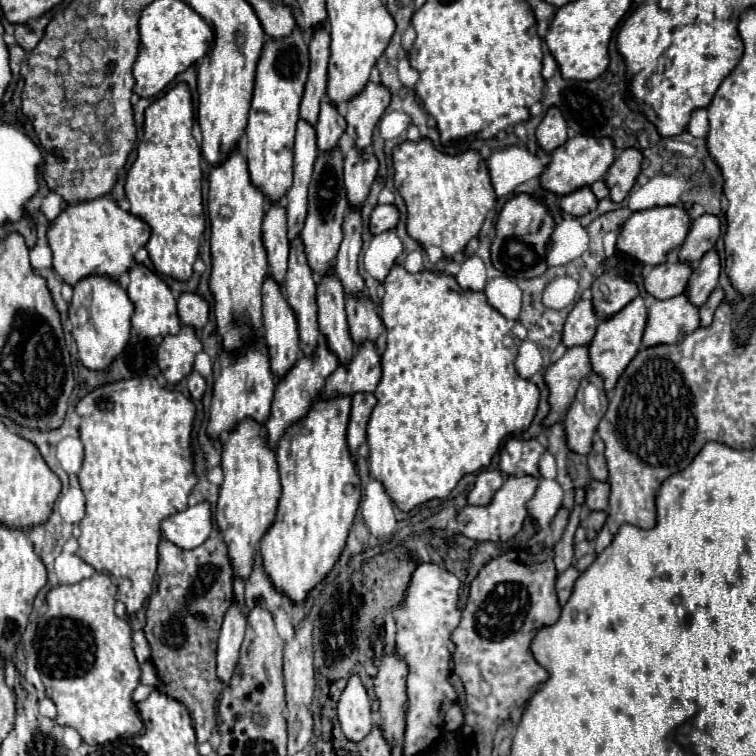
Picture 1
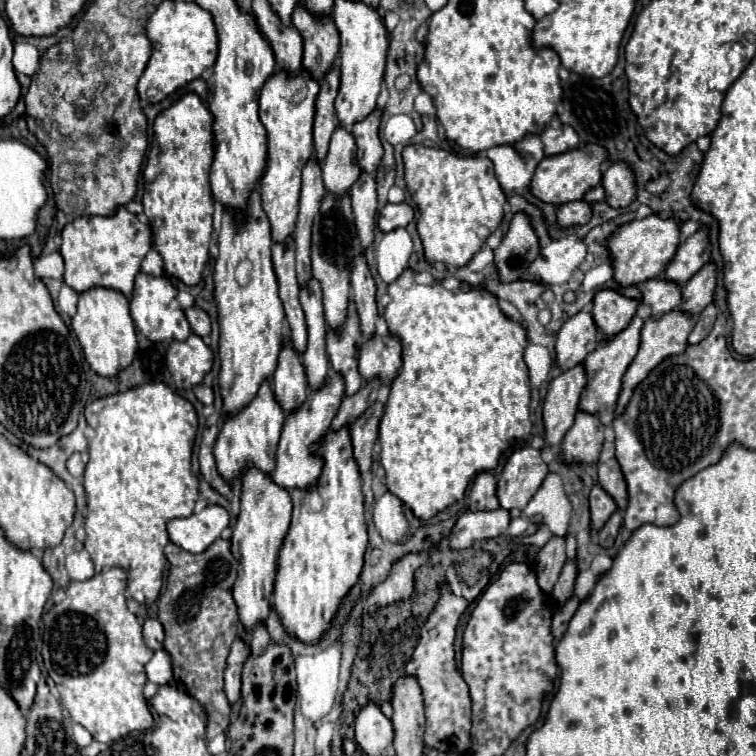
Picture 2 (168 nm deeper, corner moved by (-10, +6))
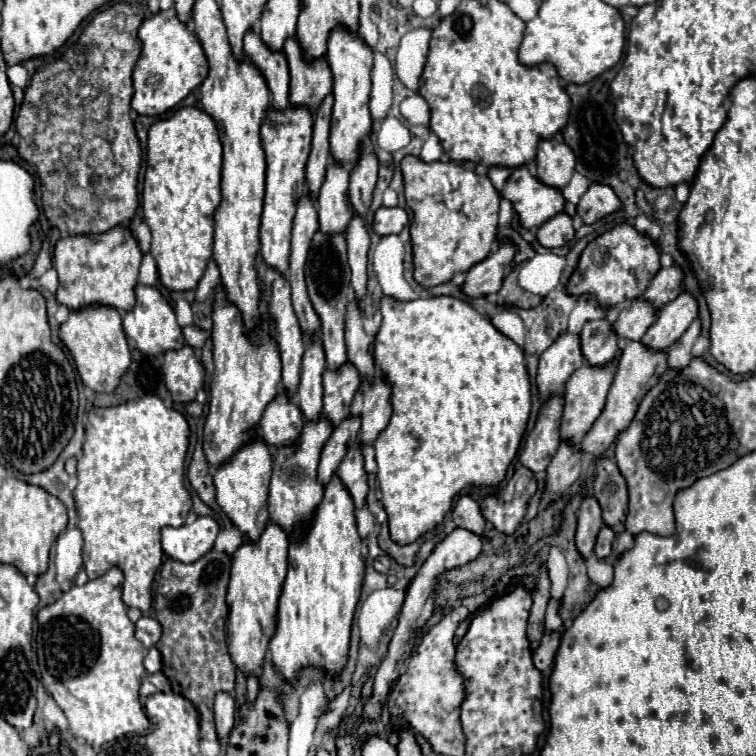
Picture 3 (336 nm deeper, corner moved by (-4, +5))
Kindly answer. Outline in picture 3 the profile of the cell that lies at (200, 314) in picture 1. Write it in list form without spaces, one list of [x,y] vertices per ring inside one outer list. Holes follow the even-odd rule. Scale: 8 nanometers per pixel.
[[[186,326],[186,328],[182,328],[182,332],[184,332],[186,342],[188,342],[192,348],[202,348],[204,342],[206,342],[206,338],[210,336],[210,332],[206,332],[206,330],[198,328],[198,326]]]

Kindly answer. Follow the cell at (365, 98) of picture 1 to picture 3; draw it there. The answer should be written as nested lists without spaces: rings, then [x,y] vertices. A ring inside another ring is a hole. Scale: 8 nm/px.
[[[360,144],[360,156],[350,170],[350,190],[348,190],[354,212],[360,216],[364,216],[370,206],[376,178],[378,178],[378,158],[374,152],[366,152],[366,146]]]

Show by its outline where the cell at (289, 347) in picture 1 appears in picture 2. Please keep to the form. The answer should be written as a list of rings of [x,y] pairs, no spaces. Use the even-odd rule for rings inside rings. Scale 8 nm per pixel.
[[[286,347],[280,351],[278,369],[272,377],[272,389],[274,389],[274,399],[278,401],[284,413],[290,413],[290,409],[298,409],[298,405],[306,401],[308,381],[302,361],[294,349]]]

